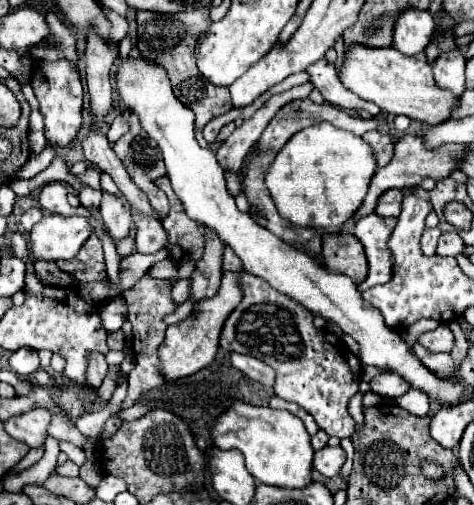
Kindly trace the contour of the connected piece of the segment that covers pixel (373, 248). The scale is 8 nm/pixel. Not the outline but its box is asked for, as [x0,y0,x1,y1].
[354,215,396,291]

